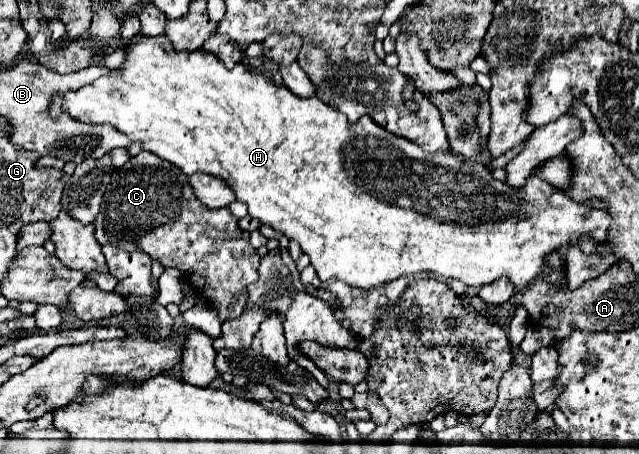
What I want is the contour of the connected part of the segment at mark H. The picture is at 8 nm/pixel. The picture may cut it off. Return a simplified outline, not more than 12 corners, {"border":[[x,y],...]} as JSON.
{"border":[[125,45],[51,119],[225,179],[321,281],[523,289],[605,211]]}

